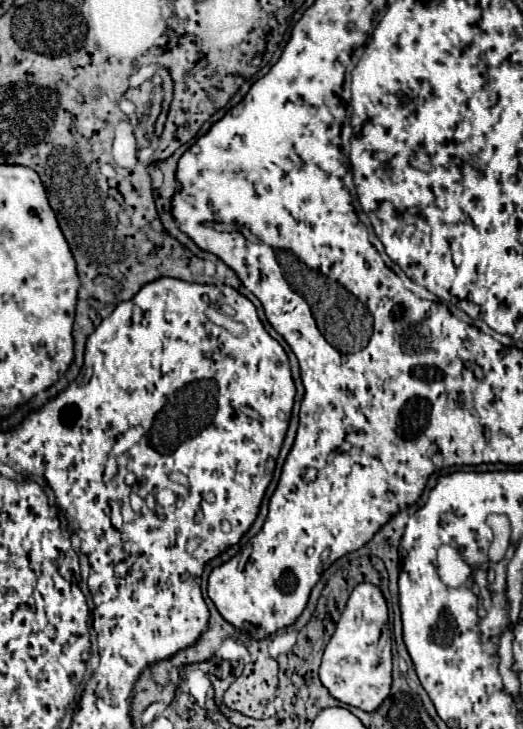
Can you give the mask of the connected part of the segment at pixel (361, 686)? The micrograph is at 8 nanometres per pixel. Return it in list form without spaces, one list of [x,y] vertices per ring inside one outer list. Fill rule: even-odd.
[[[361,582],[351,592],[347,606],[337,622],[335,634],[323,652],[319,678],[323,686],[337,700],[363,708],[365,712],[375,710],[383,698],[387,698],[392,684],[391,634],[385,628],[389,620],[387,600],[379,586]]]

